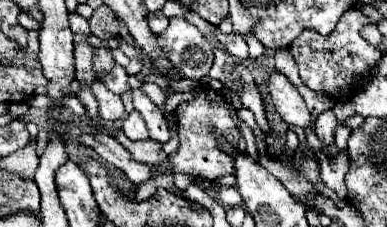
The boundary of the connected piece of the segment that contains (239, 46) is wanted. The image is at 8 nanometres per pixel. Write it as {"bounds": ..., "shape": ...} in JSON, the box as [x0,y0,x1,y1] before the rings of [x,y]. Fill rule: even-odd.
{"bounds":[214,27,248,59],"shape":[[[214,27],[214,37],[218,39],[218,43],[220,43],[230,55],[240,57],[240,59],[248,59],[248,45],[246,45],[246,41],[244,41],[240,35],[236,35],[236,33],[226,35],[226,33],[222,33],[218,27]]]}

